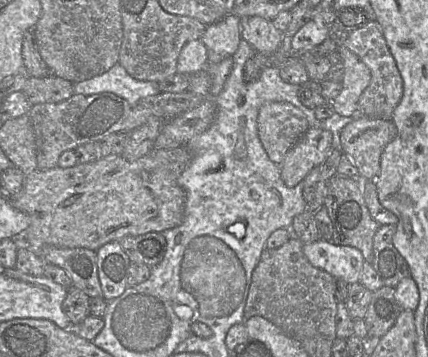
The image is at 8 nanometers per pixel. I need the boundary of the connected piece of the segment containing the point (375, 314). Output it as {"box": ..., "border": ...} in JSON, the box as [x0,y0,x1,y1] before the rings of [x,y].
{"box":[364,286,401,337],"border":[[[383,286],[372,292],[370,304],[364,318],[368,335],[383,337],[395,324],[401,309],[395,300],[395,289]]]}

